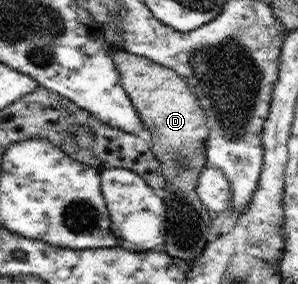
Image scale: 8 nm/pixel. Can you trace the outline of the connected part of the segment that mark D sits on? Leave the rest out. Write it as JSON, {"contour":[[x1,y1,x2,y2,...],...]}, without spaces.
{"contour":[[124,49,114,54,121,84,152,138,151,150,161,163,165,177,166,241,162,249,170,257,193,261,204,251,214,214,202,203,197,194,197,179,206,167,206,144,209,129,206,114,199,99,192,93,177,72,148,58,134,55]]}

